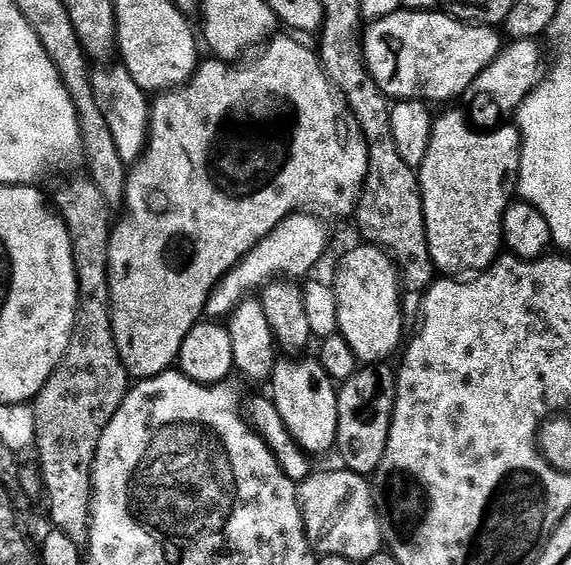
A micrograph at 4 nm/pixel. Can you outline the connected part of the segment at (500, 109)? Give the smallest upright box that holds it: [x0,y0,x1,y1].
[464,40,543,126]

